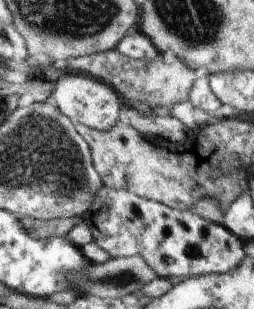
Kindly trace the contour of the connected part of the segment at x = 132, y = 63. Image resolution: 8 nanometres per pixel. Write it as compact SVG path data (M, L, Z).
M115 49L69 59L65 70L70 74L89 76L109 86L120 100L128 105L144 103L148 108L166 107L168 110L188 98L192 83L195 81L194 71L190 70L184 61L176 57L174 57L174 61L170 61L166 65L164 59L132 60L121 55Z

